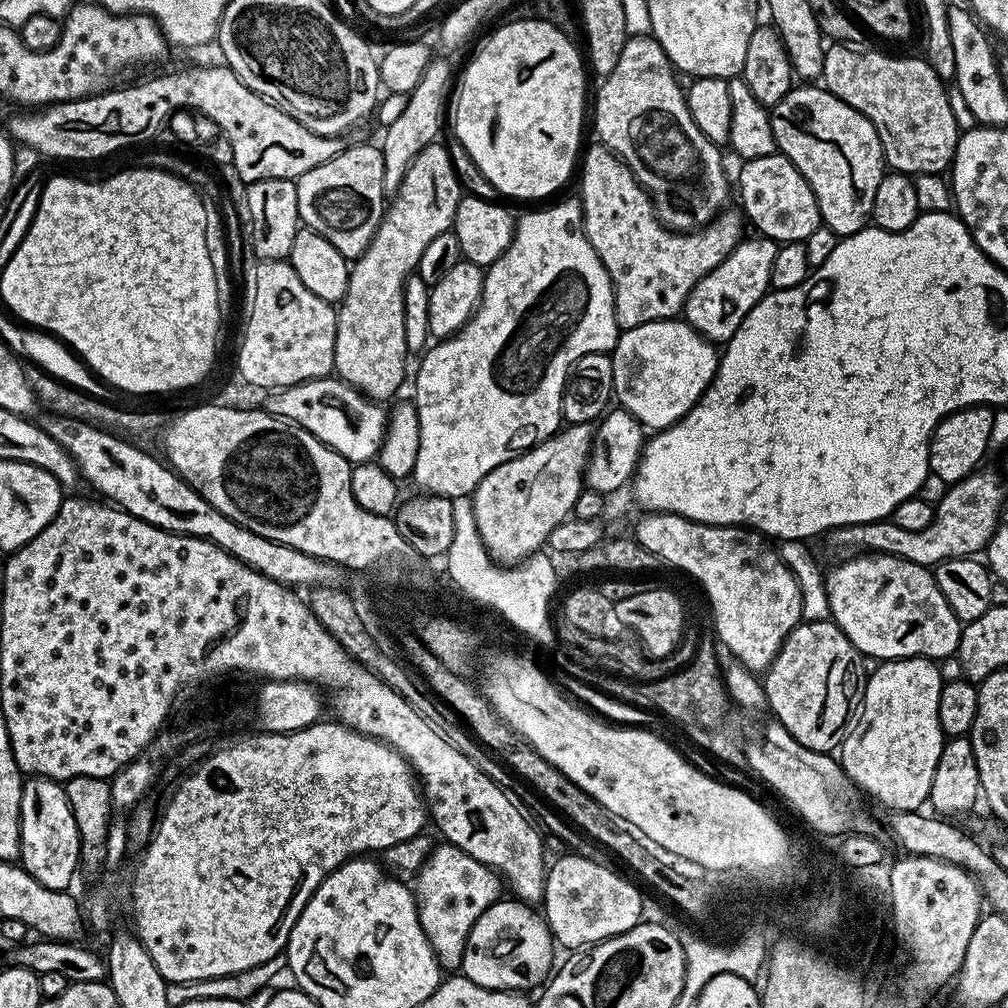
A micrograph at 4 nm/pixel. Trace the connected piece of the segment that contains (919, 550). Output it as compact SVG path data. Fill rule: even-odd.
M984 471L971 472L956 484L945 487L944 497L935 501L932 521L930 526L926 526L926 530L902 530L902 526L893 524L891 519L875 520L873 524L848 524L844 528L833 528L827 533L829 550L836 558L881 552L925 566L935 566L943 560L975 557L983 553L998 526L1000 512L1006 507L1003 478L996 472Z

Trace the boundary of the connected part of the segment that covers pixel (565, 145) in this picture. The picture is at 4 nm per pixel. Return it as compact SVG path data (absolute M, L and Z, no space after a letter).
M513 18L509 24L494 29L485 38L484 45L473 54L472 61L464 68L464 73L461 76L459 73L458 87L454 92L456 136L460 139L461 146L468 151L469 158L476 163L477 170L504 196L513 196L516 200L540 200L543 196L558 191L567 182L568 175L571 172L573 175L574 169L577 167L578 153L581 151L580 131L584 128L584 68L586 72L586 64L582 59L581 49L579 52L572 45L572 39L573 37L569 33L558 30L558 26L550 26L550 22Z

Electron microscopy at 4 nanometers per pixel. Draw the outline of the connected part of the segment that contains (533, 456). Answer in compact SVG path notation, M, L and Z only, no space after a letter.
M568 424L549 440L543 440L513 460L502 462L490 470L482 482L478 482L471 495L474 522L486 551L498 565L517 565L528 556L539 553L556 529L565 523L564 519L572 516L574 502L578 502L578 494L585 487L584 470L588 466L588 454L592 451L593 435L592 424Z

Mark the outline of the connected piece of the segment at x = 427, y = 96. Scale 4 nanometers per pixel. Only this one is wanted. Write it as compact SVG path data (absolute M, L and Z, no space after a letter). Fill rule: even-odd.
M440 58L433 59L428 68L422 74L418 86L407 93L408 101L406 108L394 122L383 129L384 144L380 148L382 162L384 163L384 194L385 197L391 198L396 195L397 190L402 186L402 178L406 170L418 158L427 144L433 143L440 132L440 127L444 124L444 103L449 103L450 93L454 88L454 72L446 61ZM449 91L449 92L448 92Z

